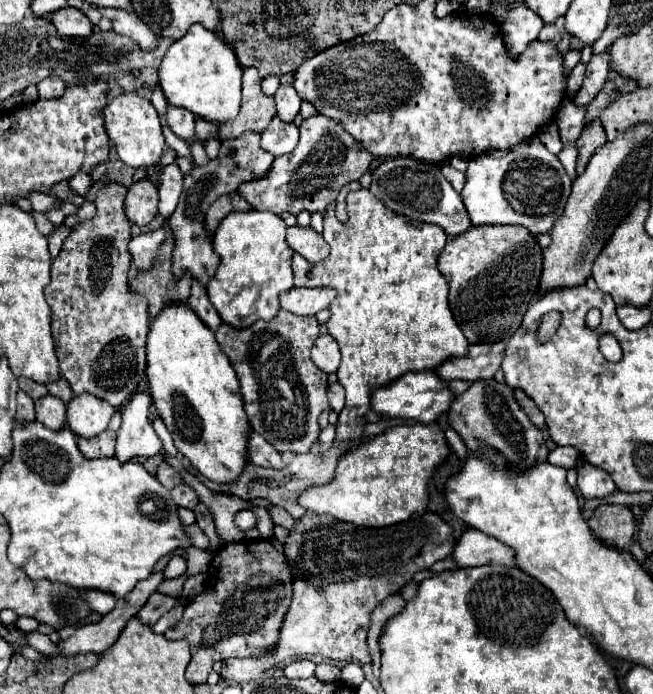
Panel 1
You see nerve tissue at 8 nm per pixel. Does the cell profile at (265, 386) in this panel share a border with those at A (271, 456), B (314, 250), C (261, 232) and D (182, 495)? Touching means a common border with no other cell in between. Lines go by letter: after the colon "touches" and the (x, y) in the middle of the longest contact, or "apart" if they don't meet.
A: touches (267, 441)
B: apart
C: touches (252, 323)
D: apart

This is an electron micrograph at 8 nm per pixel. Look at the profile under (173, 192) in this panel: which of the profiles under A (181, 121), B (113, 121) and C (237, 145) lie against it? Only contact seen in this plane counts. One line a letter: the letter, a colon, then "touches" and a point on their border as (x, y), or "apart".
A: apart
B: touches (158, 175)
C: touches (179, 197)

